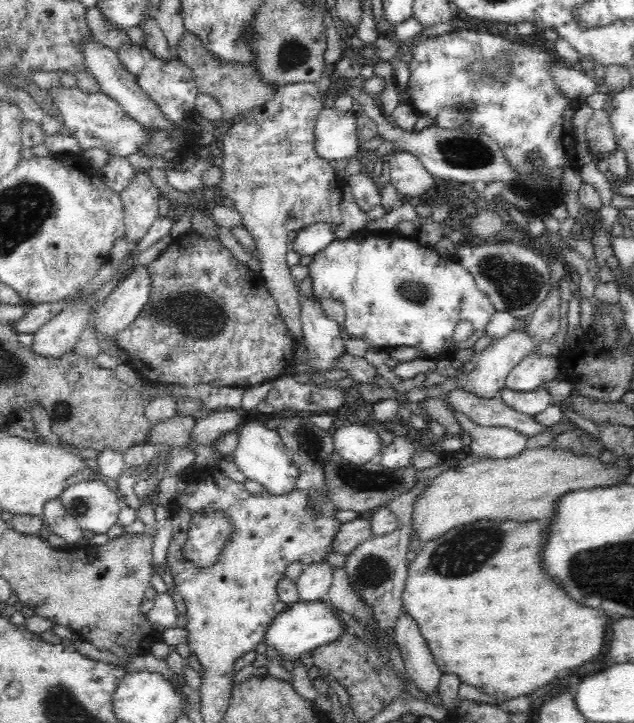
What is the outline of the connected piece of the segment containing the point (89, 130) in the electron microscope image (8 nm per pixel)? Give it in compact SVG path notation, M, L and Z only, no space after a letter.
M62 84L46 91L46 95L50 95L52 103L60 111L63 130L76 138L82 151L86 148L101 148L114 157L126 158L148 140L148 131L136 119L130 118L119 103L106 94L86 93L77 86L64 88Z

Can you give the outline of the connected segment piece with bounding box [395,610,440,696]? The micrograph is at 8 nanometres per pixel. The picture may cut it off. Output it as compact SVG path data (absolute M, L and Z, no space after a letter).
M402 611L395 626L395 642L399 645L399 651L405 664L405 672L413 678L416 686L430 696L436 692L440 670L434 664L434 658L424 642L424 638L418 632L416 621Z

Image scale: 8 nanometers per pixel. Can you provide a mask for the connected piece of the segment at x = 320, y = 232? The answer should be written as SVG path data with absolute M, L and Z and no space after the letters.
M316 223L307 229L298 231L294 241L288 248L294 250L300 256L313 256L316 252L323 250L332 240L333 227L331 224Z

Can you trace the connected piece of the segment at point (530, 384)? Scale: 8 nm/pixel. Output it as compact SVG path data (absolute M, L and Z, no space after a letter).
M532 350L512 368L506 377L506 389L516 392L530 392L558 378L556 355L541 355Z

